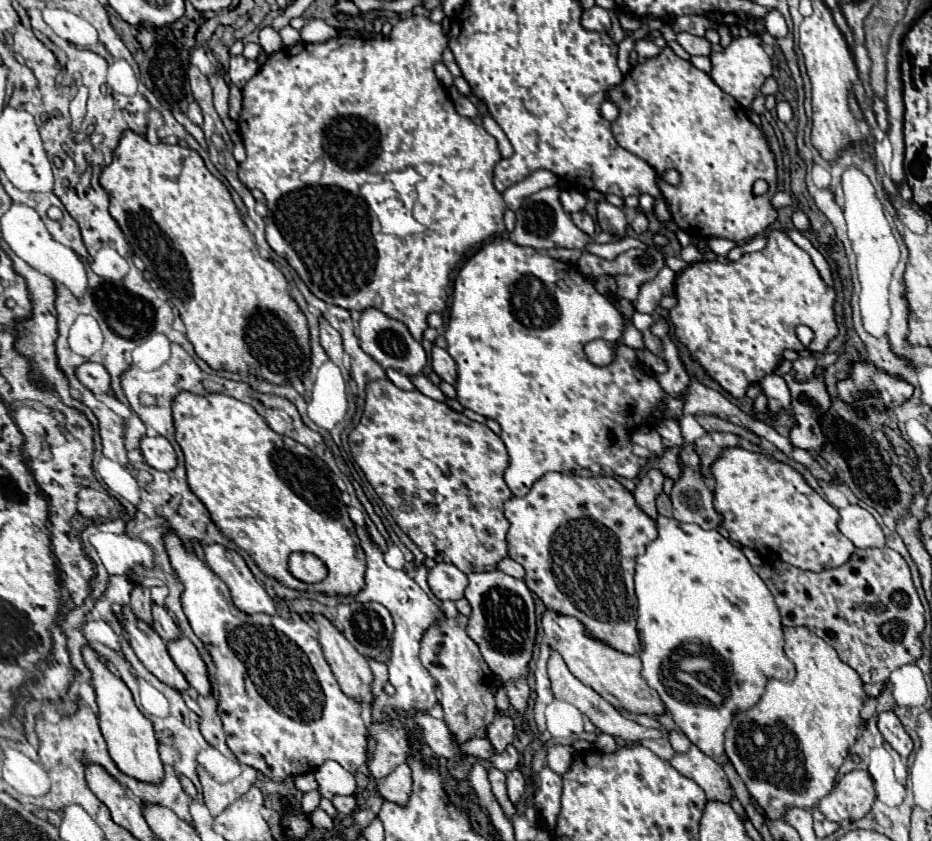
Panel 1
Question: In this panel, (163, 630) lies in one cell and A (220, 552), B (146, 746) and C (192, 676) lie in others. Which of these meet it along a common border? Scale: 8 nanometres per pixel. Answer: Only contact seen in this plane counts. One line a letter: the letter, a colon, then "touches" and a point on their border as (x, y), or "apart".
A: apart
B: apart
C: touches (173, 639)

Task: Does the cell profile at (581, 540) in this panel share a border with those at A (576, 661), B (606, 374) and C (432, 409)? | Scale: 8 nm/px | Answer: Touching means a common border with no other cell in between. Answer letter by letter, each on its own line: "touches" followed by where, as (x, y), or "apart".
A: touches (588, 632)
B: touches (540, 478)
C: touches (508, 525)

